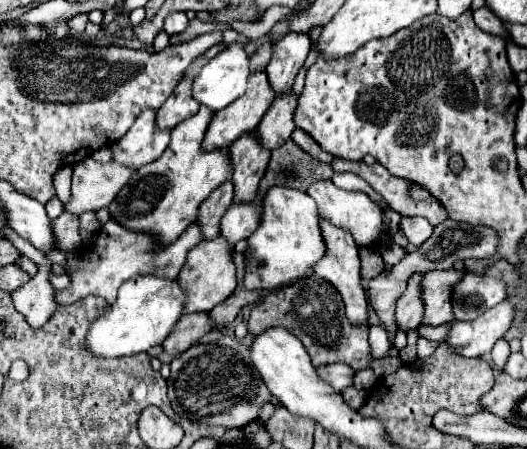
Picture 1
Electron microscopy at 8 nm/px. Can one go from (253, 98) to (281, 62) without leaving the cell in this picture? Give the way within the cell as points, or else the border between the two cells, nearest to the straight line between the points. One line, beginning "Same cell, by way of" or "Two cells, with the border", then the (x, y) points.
Two cells, with the border (272, 44), (272, 58), (266, 67), (266, 75), (268, 76), (272, 91), (275, 91), (276, 98)

